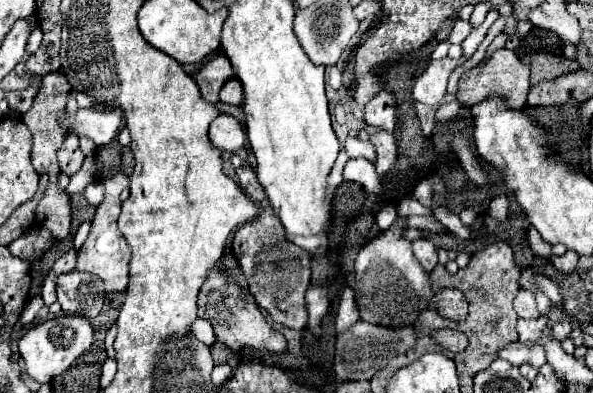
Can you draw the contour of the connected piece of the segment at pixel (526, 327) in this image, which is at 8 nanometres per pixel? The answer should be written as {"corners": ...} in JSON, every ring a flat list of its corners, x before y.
{"corners":[[539,315,535,319,519,319,517,321,517,333,521,341,535,341,543,327,549,325,549,319,545,315]]}

